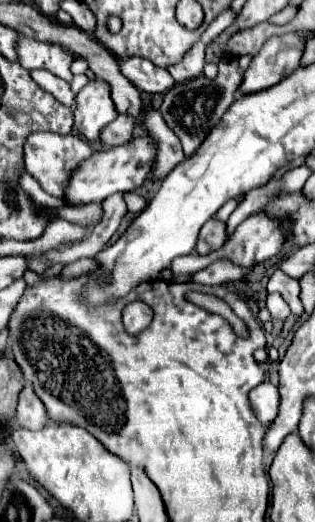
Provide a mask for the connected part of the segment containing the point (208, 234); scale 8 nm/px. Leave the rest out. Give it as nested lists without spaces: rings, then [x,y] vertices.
[[[212,217],[208,223],[204,223],[204,229],[198,235],[196,253],[198,255],[212,253],[224,245],[224,239],[226,239],[226,223]]]

